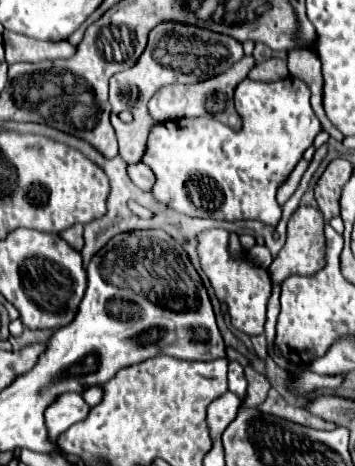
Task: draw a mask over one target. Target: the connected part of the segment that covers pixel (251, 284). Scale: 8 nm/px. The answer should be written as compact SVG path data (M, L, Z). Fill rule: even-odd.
M224 229L204 231L198 237L198 253L202 259L202 269L208 275L218 299L226 301L228 305L232 325L248 335L264 333L266 301L270 299L270 291L272 291L272 281L268 271L264 267L250 263L246 255L240 259L232 259L228 255L228 233Z

